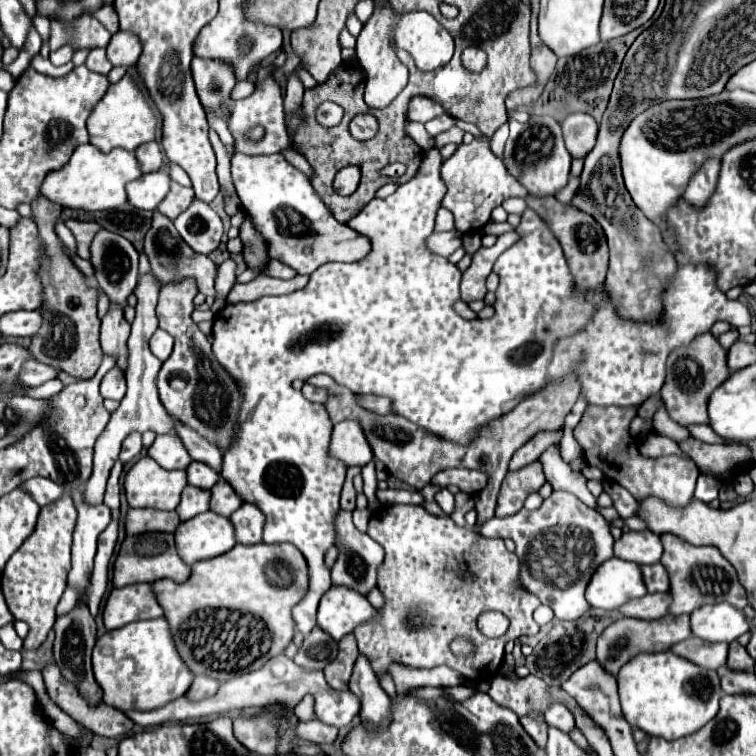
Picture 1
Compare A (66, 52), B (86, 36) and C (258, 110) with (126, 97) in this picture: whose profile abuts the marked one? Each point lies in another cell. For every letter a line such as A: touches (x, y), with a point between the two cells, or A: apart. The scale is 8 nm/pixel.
A: apart
B: apart
C: apart

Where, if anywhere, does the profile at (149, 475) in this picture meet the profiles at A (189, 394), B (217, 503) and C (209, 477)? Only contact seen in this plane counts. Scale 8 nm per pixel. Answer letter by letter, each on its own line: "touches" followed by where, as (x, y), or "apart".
A: apart
B: apart
C: touches (186, 476)

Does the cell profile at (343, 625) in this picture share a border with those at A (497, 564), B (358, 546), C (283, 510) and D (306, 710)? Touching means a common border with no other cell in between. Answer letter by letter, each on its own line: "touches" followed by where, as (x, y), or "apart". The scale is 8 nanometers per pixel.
A: touches (367, 623)
B: touches (350, 588)
C: touches (318, 605)
D: apart

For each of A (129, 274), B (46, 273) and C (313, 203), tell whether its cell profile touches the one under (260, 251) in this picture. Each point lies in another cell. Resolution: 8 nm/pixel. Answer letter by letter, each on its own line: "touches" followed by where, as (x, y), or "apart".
A: apart
B: apart
C: touches (259, 235)

